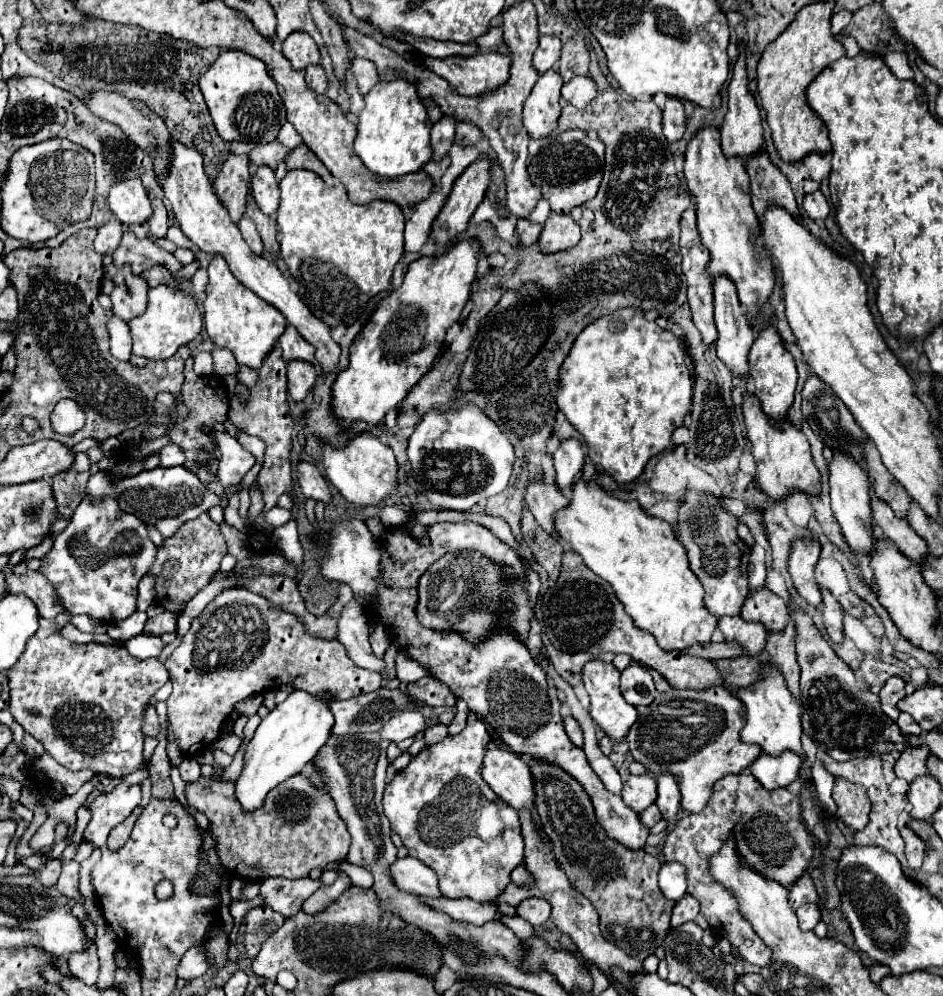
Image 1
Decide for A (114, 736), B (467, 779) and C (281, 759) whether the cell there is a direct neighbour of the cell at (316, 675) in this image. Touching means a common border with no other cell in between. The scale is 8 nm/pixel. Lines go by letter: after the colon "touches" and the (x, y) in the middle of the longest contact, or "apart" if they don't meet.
A: touches (167, 670)
B: apart
C: touches (317, 693)

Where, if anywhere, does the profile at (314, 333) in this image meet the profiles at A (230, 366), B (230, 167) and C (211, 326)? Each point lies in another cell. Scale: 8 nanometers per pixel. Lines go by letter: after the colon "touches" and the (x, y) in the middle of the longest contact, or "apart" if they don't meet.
A: apart
B: touches (223, 204)
C: touches (250, 288)

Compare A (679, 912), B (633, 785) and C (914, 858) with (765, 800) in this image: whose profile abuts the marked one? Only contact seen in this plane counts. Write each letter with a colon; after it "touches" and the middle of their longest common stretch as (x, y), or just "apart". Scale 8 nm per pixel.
A: touches (695, 898)
B: apart
C: apart

